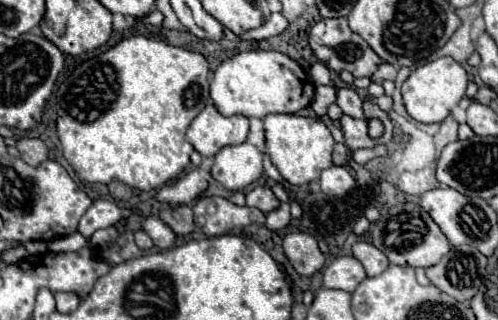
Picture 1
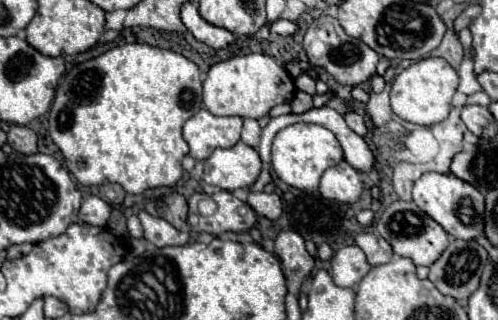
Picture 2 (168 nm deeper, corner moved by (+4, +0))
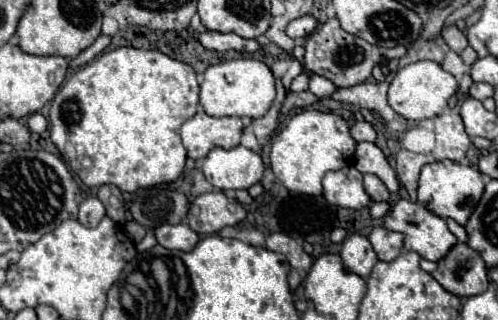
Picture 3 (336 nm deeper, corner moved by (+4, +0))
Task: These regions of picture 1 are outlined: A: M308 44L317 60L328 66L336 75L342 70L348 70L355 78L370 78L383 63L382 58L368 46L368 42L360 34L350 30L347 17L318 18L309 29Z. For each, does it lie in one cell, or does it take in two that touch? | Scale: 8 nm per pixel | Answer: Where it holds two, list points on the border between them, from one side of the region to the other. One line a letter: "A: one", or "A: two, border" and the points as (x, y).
A: one

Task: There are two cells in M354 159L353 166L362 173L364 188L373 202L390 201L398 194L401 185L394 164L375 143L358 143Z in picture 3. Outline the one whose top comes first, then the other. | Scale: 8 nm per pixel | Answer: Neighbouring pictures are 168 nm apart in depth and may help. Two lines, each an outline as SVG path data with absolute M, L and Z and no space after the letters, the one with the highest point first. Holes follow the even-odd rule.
M360 142L358 143L355 152L355 164L362 175L364 174L375 174L384 182L391 195L395 197L400 190L401 185L398 181L395 167L390 160L387 161L382 150L376 146L375 143L371 142Z
M364 174L363 183L366 193L368 193L373 202L383 202L392 200L393 196L388 187L375 174Z

